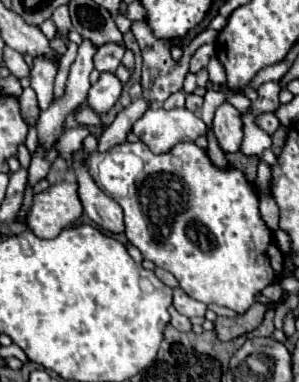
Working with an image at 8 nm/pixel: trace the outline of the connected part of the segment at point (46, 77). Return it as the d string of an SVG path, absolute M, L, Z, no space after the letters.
M36 58L30 78L32 78L32 88L38 94L38 106L40 110L46 110L52 104L52 88L54 88L54 76L56 76L56 64L52 58Z

